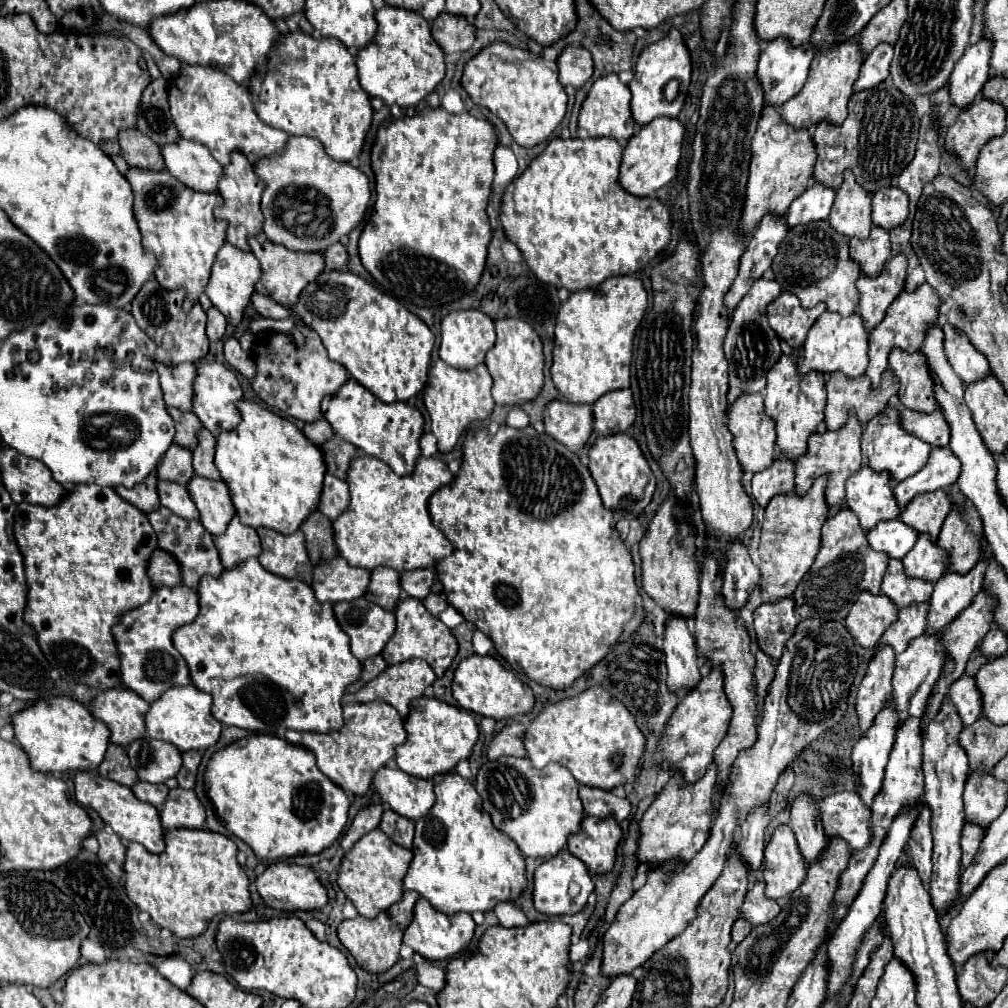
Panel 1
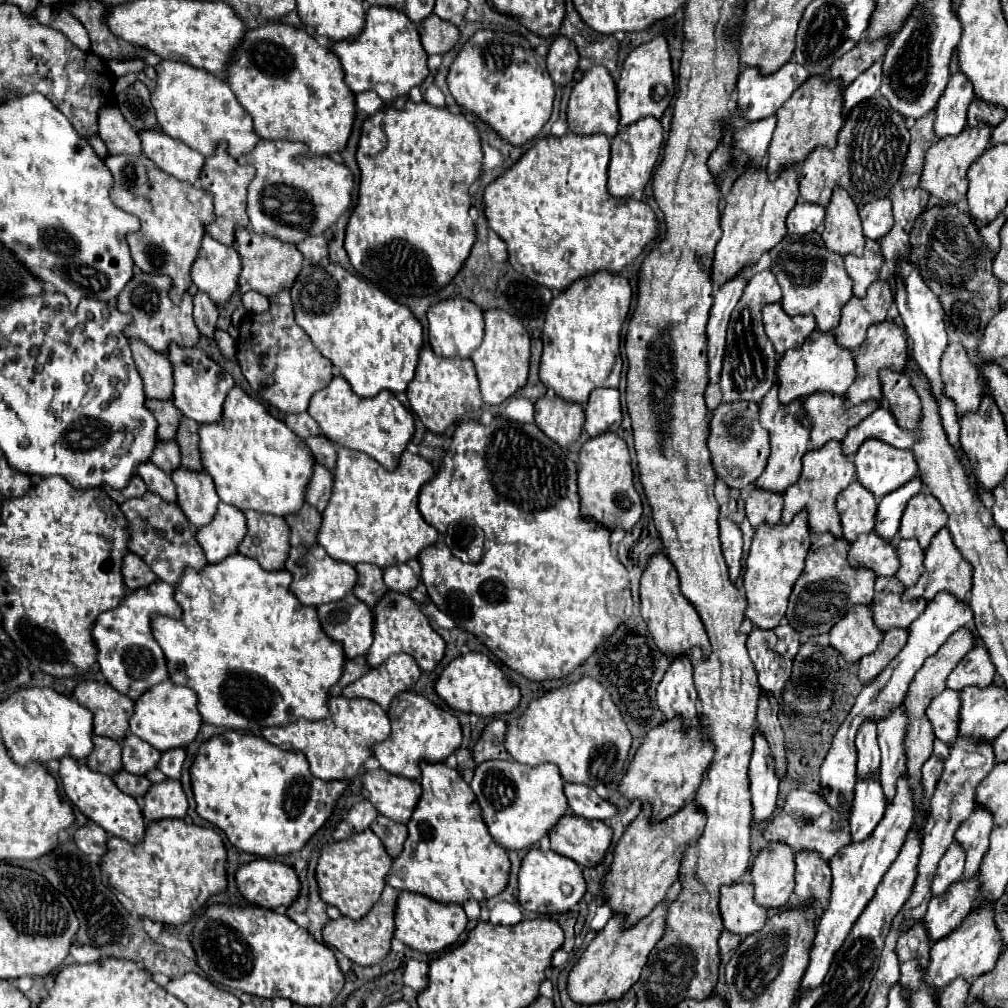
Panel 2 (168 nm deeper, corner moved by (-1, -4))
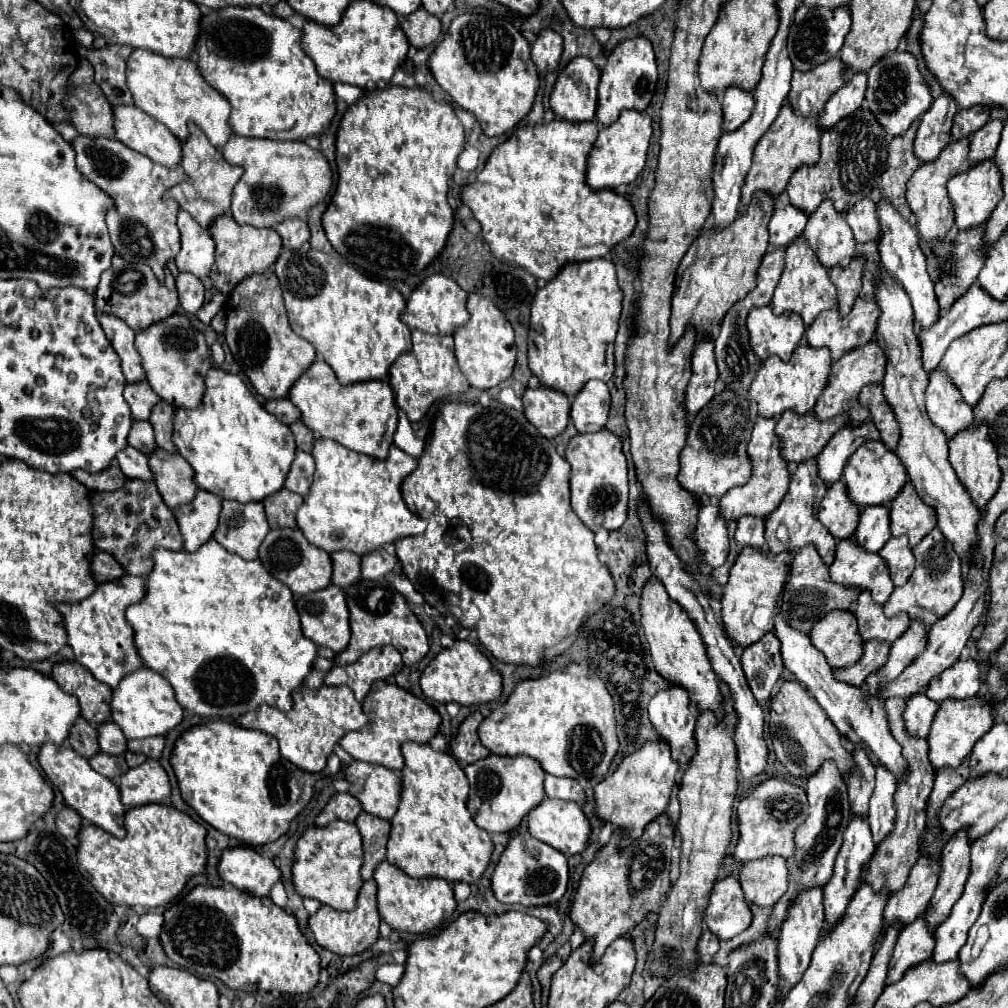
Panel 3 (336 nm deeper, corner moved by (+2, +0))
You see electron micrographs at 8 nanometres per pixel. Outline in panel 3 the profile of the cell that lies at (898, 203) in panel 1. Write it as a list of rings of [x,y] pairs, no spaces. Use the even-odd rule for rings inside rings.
[[[868,198],[856,202],[844,212],[848,226],[854,232],[856,242],[870,242],[880,238],[880,226],[876,220],[876,204]]]

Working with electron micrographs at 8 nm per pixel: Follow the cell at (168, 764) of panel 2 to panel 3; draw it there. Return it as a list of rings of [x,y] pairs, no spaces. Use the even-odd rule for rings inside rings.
[[[144,738],[144,740],[128,740],[130,752],[144,752],[148,758],[158,760],[164,748],[164,738]]]

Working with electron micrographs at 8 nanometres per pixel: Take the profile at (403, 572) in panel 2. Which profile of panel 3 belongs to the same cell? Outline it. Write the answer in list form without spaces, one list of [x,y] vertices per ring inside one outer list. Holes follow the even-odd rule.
[[[374,550],[372,554],[360,556],[360,572],[364,578],[370,580],[384,578],[388,572],[394,570],[394,566],[398,566],[398,560],[394,554],[388,554],[386,550]]]

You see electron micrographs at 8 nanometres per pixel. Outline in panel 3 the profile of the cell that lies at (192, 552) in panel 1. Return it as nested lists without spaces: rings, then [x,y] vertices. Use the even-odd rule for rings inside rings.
[[[128,478],[128,482],[124,482],[124,486],[120,490],[104,492],[104,494],[92,492],[92,510],[96,510],[96,522],[92,526],[92,540],[96,542],[96,550],[104,550],[104,552],[112,554],[120,562],[120,566],[124,566],[126,574],[146,578],[146,574],[150,574],[148,570],[152,570],[154,548],[162,546],[168,550],[180,550],[184,546],[176,518],[174,518],[172,510],[164,504],[154,482],[142,482],[138,478]]]

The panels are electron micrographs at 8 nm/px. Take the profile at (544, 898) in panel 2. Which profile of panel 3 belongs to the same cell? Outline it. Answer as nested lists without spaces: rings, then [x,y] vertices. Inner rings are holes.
[[[514,834],[502,852],[494,874],[492,874],[492,892],[502,904],[522,904],[522,906],[546,906],[558,902],[568,884],[568,862],[562,852],[556,852],[552,846],[532,838],[530,834]]]

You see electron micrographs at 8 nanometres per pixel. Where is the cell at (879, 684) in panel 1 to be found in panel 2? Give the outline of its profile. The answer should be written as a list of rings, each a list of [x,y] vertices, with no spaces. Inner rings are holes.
[[[867,720],[863,722],[863,726],[857,732],[855,738],[857,744],[857,774],[867,778],[873,776],[879,770],[879,762],[881,762],[881,752],[879,752],[879,744],[877,744],[877,722],[875,720]]]

